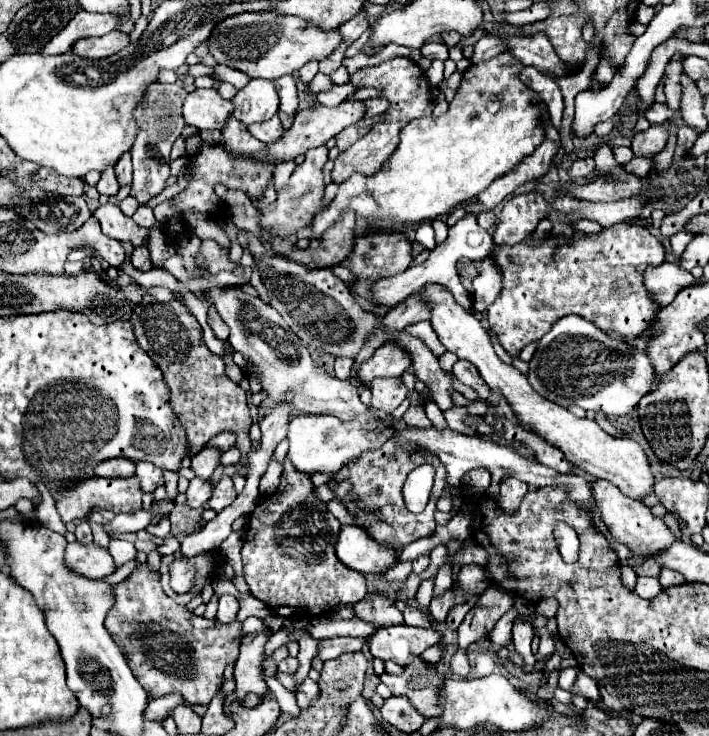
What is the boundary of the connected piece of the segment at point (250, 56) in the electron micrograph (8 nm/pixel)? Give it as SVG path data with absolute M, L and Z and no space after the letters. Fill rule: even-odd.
M239 13L223 19L215 31L211 31L211 39L207 39L207 47L211 57L227 67L239 69L249 77L261 79L279 79L287 73L301 69L311 59L325 59L331 51L341 43L341 35L337 29L321 31L309 23L303 23L297 17L281 17L275 13Z

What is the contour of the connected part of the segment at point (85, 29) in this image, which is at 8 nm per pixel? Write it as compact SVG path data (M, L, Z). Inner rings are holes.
M77 11L75 17L39 51L43 55L59 55L71 49L77 39L83 37L101 37L109 31L115 31L121 23L119 13L87 13Z

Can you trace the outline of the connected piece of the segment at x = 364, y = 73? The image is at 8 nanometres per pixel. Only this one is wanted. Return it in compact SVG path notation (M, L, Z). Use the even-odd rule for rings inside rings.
M395 57L395 59L383 61L383 63L373 65L373 67L361 67L351 75L349 81L351 81L353 87L375 87L375 89L379 89L379 99L387 99L389 109L385 113L381 113L381 119L371 127L371 131L367 135L363 135L347 151L339 153L339 157L335 159L335 169L331 171L331 179L337 185L343 183L345 179L349 179L353 173L363 173L363 175L375 173L379 169L379 165L395 151L395 147L399 143L401 127L407 125L411 119L431 115L431 111L435 107L425 71L415 61L411 61L409 57Z

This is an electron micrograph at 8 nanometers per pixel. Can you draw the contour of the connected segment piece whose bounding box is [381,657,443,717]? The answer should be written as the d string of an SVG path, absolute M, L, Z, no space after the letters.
M421 657L409 663L401 675L383 673L381 681L393 695L407 697L421 715L435 717L441 713L437 707L437 691L443 683L443 675L439 675L435 667L429 667Z

